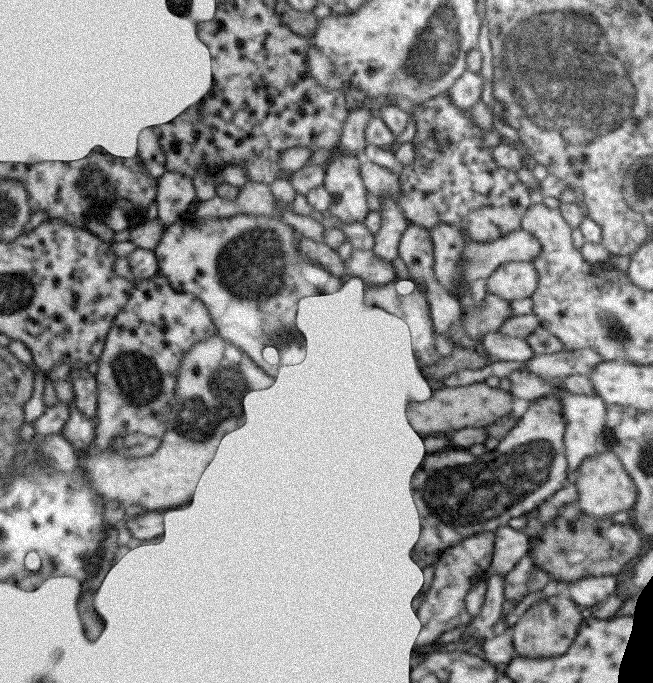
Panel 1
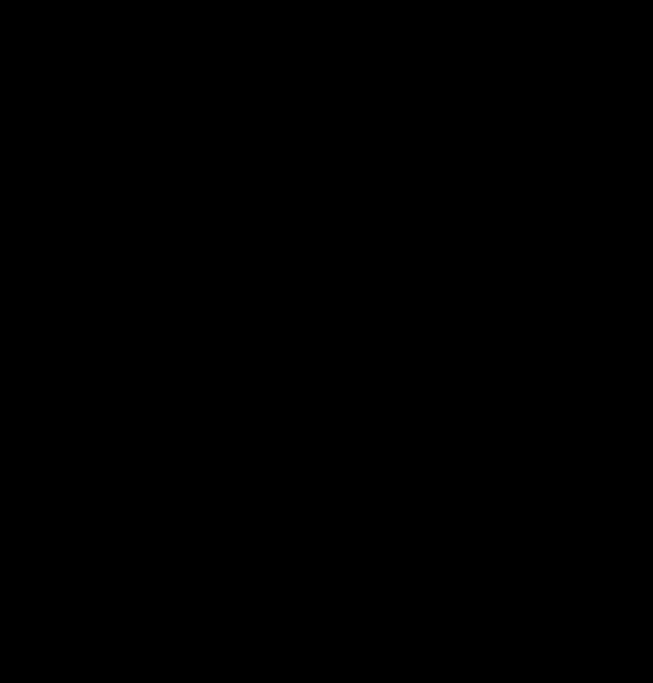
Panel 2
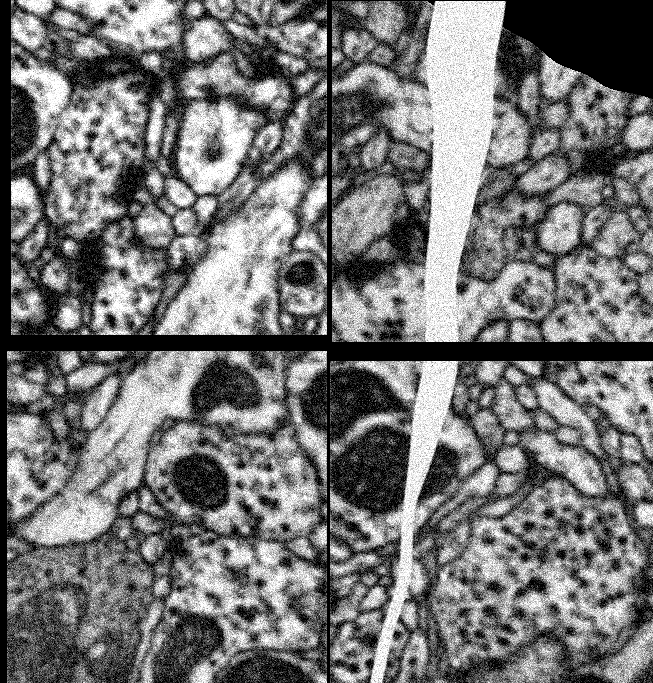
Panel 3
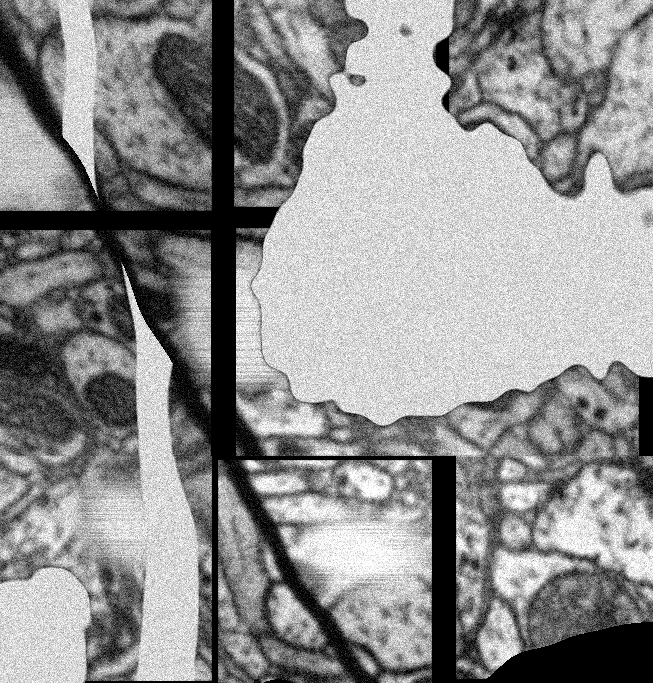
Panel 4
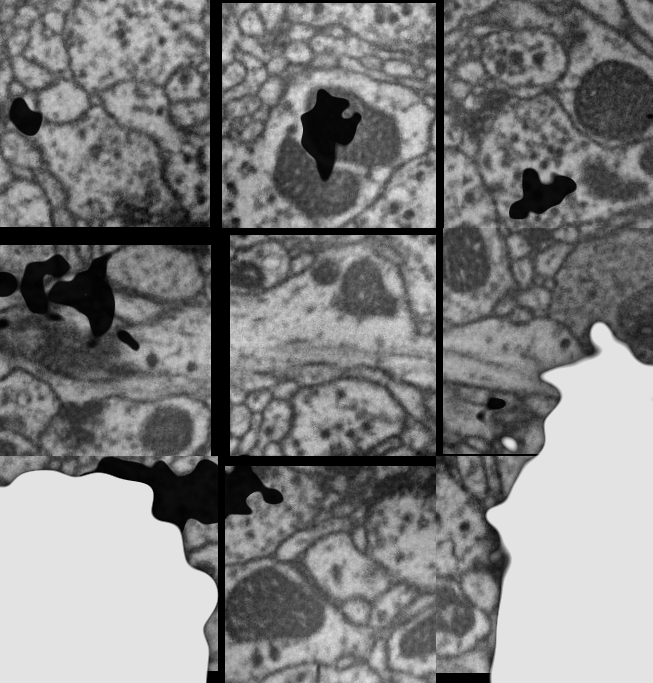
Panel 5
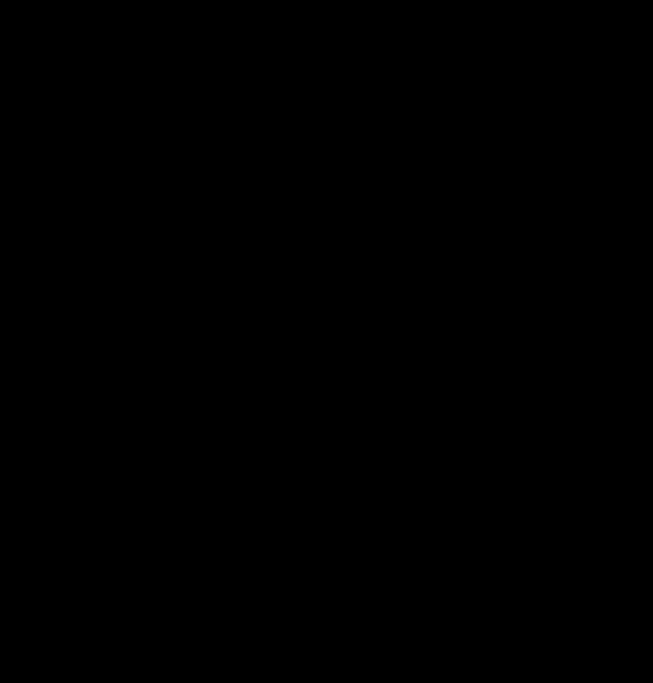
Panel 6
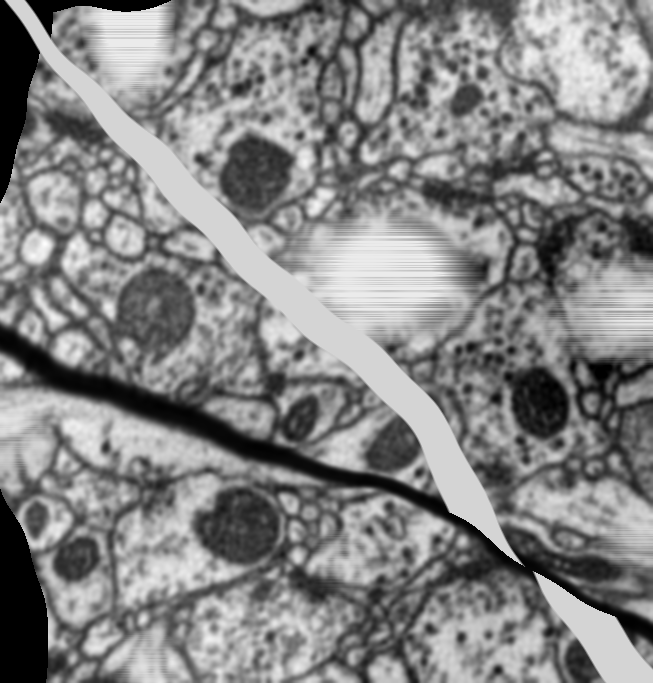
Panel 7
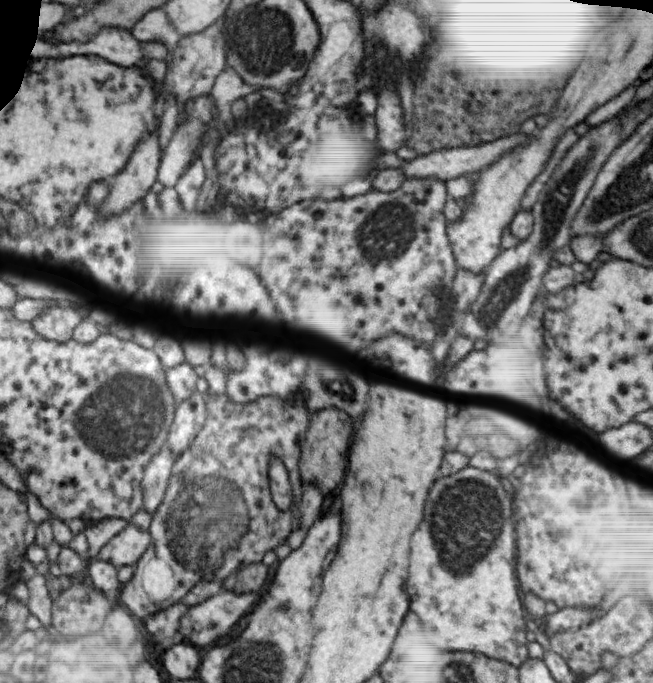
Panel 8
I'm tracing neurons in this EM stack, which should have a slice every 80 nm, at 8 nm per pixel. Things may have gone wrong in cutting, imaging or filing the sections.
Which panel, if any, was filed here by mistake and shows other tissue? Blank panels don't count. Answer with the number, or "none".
4

